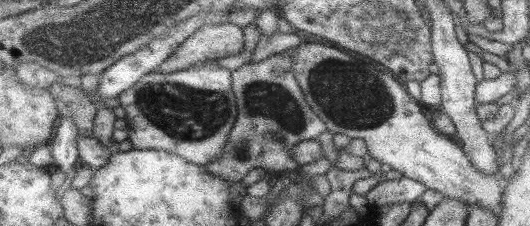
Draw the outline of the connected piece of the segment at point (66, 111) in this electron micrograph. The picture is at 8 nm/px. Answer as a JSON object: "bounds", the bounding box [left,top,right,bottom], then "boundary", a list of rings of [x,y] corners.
{"bounds":[47,80,101,132],"boundary":[[[59,80],[47,89],[57,100],[61,119],[75,118],[81,132],[96,128],[101,105],[89,101],[87,93],[82,88],[65,85],[65,81]]]}

